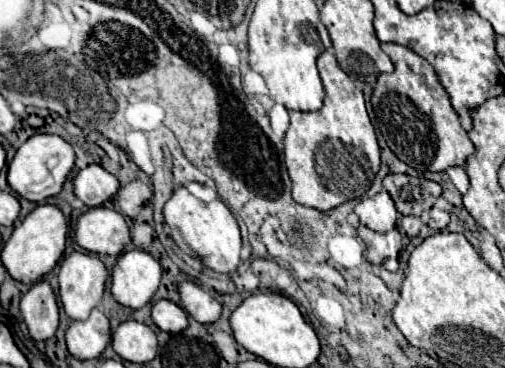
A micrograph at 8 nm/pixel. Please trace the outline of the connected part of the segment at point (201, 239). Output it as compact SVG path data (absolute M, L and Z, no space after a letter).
M177 188L169 202L163 208L165 222L171 226L171 238L177 246L187 252L189 256L199 256L205 266L215 272L233 272L239 266L239 252L241 252L241 232L235 216L231 210L221 202L201 202L193 198L187 188Z

